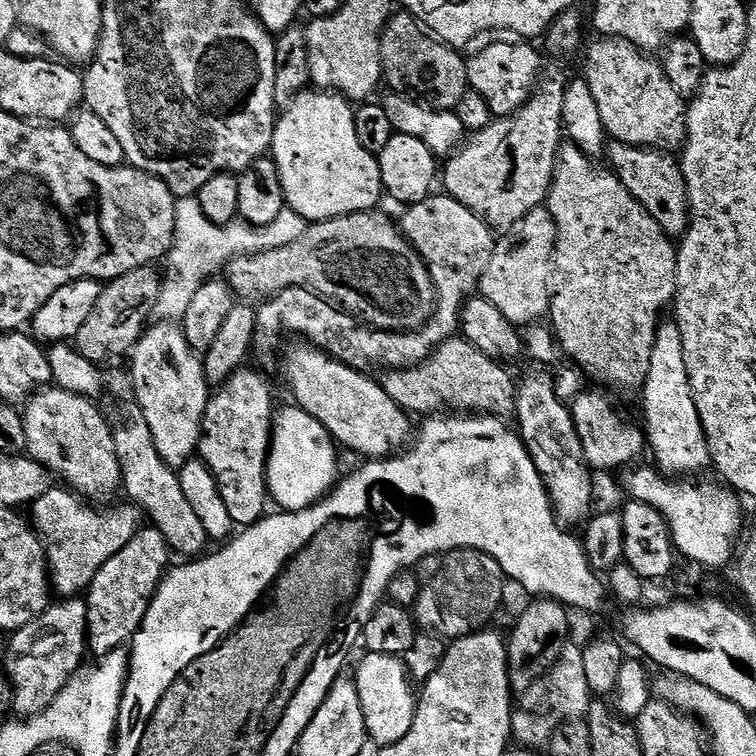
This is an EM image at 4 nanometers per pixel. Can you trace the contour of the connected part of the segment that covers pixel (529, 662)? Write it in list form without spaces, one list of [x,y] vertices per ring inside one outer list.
[[[536,598],[520,612],[512,633],[507,633],[506,643],[508,645],[508,677],[513,693],[517,697],[526,694],[530,686],[551,670],[558,662],[562,650],[570,642],[568,636],[569,609],[558,600],[549,598]]]

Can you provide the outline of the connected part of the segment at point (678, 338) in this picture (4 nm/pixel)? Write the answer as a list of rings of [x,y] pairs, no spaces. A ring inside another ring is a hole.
[[[664,318],[660,321],[660,329],[656,332],[654,338],[654,350],[650,353],[650,370],[646,370],[646,382],[642,389],[642,395],[644,395],[644,420],[643,423],[646,425],[646,444],[650,449],[650,456],[654,461],[655,467],[659,469],[661,473],[667,474],[672,478],[684,478],[689,474],[688,472],[700,472],[705,467],[706,469],[711,465],[712,455],[708,449],[708,443],[706,442],[706,434],[702,430],[702,418],[698,418],[698,406],[694,406],[694,394],[692,393],[692,387],[690,386],[690,374],[686,370],[686,354],[682,350],[682,330],[678,330],[675,319]]]

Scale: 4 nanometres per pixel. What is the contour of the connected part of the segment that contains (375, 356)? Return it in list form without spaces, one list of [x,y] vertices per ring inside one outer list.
[[[433,194],[407,209],[404,221],[398,227],[424,259],[428,273],[436,287],[436,307],[432,319],[418,330],[390,332],[371,327],[351,316],[343,308],[337,308],[330,300],[308,288],[282,290],[256,308],[255,355],[272,356],[276,352],[276,332],[289,332],[301,341],[321,348],[338,362],[360,372],[372,368],[391,370],[412,368],[427,360],[439,344],[453,339],[460,332],[460,315],[464,304],[479,289],[480,279],[490,266],[490,258],[496,249],[497,233],[474,210],[462,206],[462,202],[447,194]]]

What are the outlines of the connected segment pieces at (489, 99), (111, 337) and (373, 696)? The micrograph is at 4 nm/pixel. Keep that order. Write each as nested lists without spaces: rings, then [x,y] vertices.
[[[516,42],[520,44],[488,44],[481,52],[476,52],[471,57],[467,57],[468,65],[468,86],[471,91],[482,94],[482,98],[486,98],[486,106],[490,106],[493,117],[511,116],[517,112],[521,106],[531,100],[534,89],[538,84],[538,77],[542,72],[542,63],[540,64],[540,56],[531,48],[531,43]]]
[[[152,266],[130,270],[130,274],[122,274],[101,287],[94,311],[74,338],[74,347],[82,358],[100,366],[103,360],[116,360],[119,356],[127,357],[131,353],[146,325],[153,319],[152,311],[160,297],[162,276],[156,270]]]
[[[368,652],[365,657],[360,664],[360,670],[354,674],[354,679],[359,690],[371,743],[387,746],[394,742],[402,742],[402,738],[410,734],[410,726],[414,726],[418,707],[417,685],[401,657],[373,652]]]

